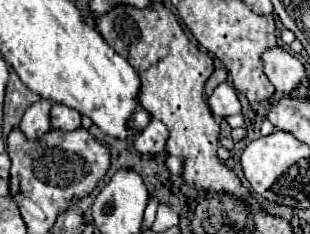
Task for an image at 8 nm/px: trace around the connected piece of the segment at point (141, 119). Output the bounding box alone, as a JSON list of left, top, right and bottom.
[127,106,149,130]

